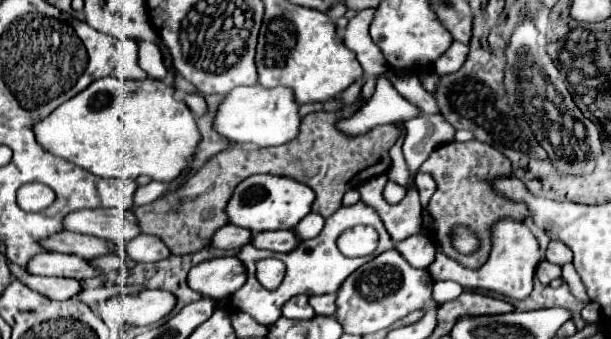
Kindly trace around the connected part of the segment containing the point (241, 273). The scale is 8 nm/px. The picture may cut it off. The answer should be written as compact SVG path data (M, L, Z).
M235 256L205 260L193 266L187 274L187 282L193 290L217 302L239 290L245 284L245 278L247 272Z

